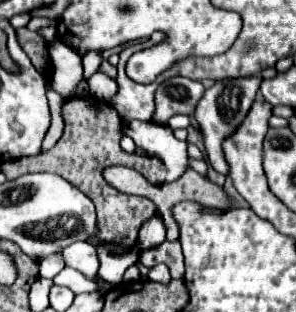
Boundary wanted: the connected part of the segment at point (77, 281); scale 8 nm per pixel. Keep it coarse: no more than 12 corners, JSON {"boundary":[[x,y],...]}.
{"boundary":[[67,266],[53,278],[53,284],[67,286],[75,294],[107,292],[103,280],[85,280]]}

